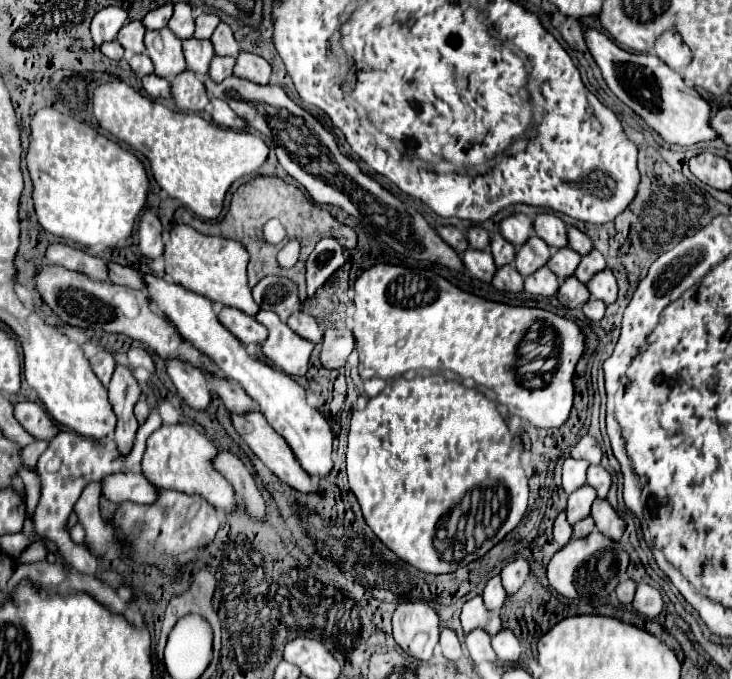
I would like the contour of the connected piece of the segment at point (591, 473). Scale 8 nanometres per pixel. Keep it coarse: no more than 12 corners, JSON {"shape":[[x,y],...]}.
{"shape":[[601,465],[587,469],[587,483],[605,499],[611,475]]}

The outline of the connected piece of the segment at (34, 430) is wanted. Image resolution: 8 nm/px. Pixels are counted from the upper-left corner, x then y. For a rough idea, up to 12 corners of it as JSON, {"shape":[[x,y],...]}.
{"shape":[[15,403],[15,419],[35,439],[49,441],[59,431],[43,407]]}

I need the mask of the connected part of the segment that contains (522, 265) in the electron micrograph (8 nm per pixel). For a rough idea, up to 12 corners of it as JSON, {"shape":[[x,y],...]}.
{"shape":[[533,235],[517,251],[515,267],[527,277],[547,265],[549,245]]}

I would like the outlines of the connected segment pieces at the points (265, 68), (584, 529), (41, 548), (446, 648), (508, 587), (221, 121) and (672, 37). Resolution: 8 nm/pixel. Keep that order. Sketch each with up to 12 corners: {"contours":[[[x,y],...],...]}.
{"contours":[[[239,53],[233,75],[267,85],[271,65],[255,53]],[[591,517],[573,525],[575,537],[587,537],[595,529]],[[35,541],[21,557],[21,563],[43,561],[47,545]],[[451,629],[441,631],[441,651],[447,659],[461,657],[461,643]],[[515,559],[501,571],[505,591],[521,589],[529,575],[527,559]],[[211,99],[213,121],[241,131],[247,123],[221,99]],[[673,29],[657,37],[655,53],[675,71],[691,59],[689,47]]]}

